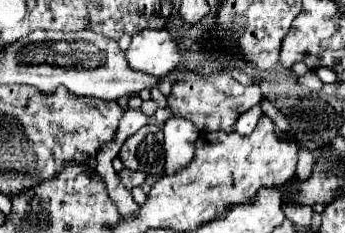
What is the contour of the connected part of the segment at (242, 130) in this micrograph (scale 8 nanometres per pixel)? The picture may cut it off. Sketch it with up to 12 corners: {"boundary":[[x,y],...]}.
{"boundary":[[261,107],[245,111],[237,119],[237,133],[249,135],[261,119]]}

